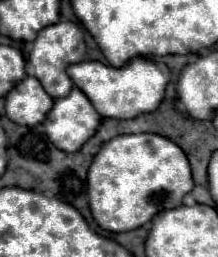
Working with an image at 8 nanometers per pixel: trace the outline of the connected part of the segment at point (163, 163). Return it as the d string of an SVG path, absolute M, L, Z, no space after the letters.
M124 134L108 140L98 150L88 170L90 210L98 226L108 232L128 232L128 230L140 228L142 224L150 222L156 212L180 206L184 194L188 194L192 188L194 188L194 182L192 182L186 154L172 140L158 134Z

